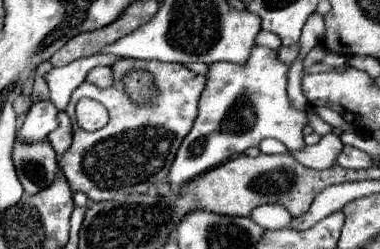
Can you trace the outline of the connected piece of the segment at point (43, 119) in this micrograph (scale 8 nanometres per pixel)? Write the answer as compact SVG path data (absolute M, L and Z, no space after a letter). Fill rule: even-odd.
M47 99L31 105L27 119L19 131L19 137L27 141L41 141L57 127L57 113L59 109Z

